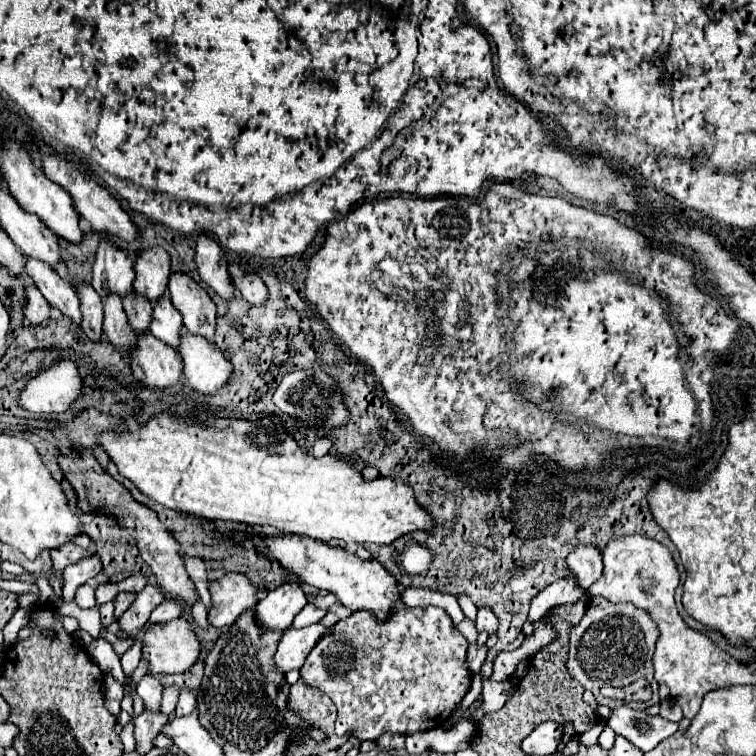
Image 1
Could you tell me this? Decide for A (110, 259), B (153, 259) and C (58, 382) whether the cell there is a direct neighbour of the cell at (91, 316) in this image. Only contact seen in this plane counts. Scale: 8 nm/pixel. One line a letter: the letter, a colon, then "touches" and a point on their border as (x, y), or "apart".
A: touches (97, 292)
B: apart
C: apart

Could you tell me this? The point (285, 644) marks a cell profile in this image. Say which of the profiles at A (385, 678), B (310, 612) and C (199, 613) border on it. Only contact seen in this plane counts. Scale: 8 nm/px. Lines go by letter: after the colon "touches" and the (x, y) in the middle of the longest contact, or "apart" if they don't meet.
A: touches (314, 646)
B: touches (304, 626)
C: apart

